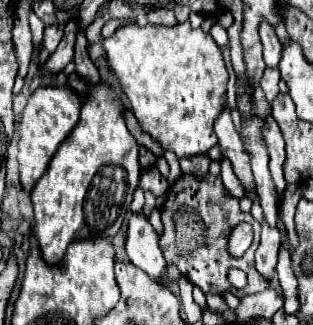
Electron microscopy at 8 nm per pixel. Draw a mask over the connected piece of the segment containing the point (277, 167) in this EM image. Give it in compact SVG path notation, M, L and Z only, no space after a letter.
M277 122L269 124L269 132L265 132L265 140L269 140L269 156L271 156L269 168L271 168L271 176L273 176L273 180L275 180L279 200L283 200L283 192L285 192L285 188L287 188L287 182L285 182L285 178L283 178L285 142L283 142L283 136L281 136L281 130L279 130Z

